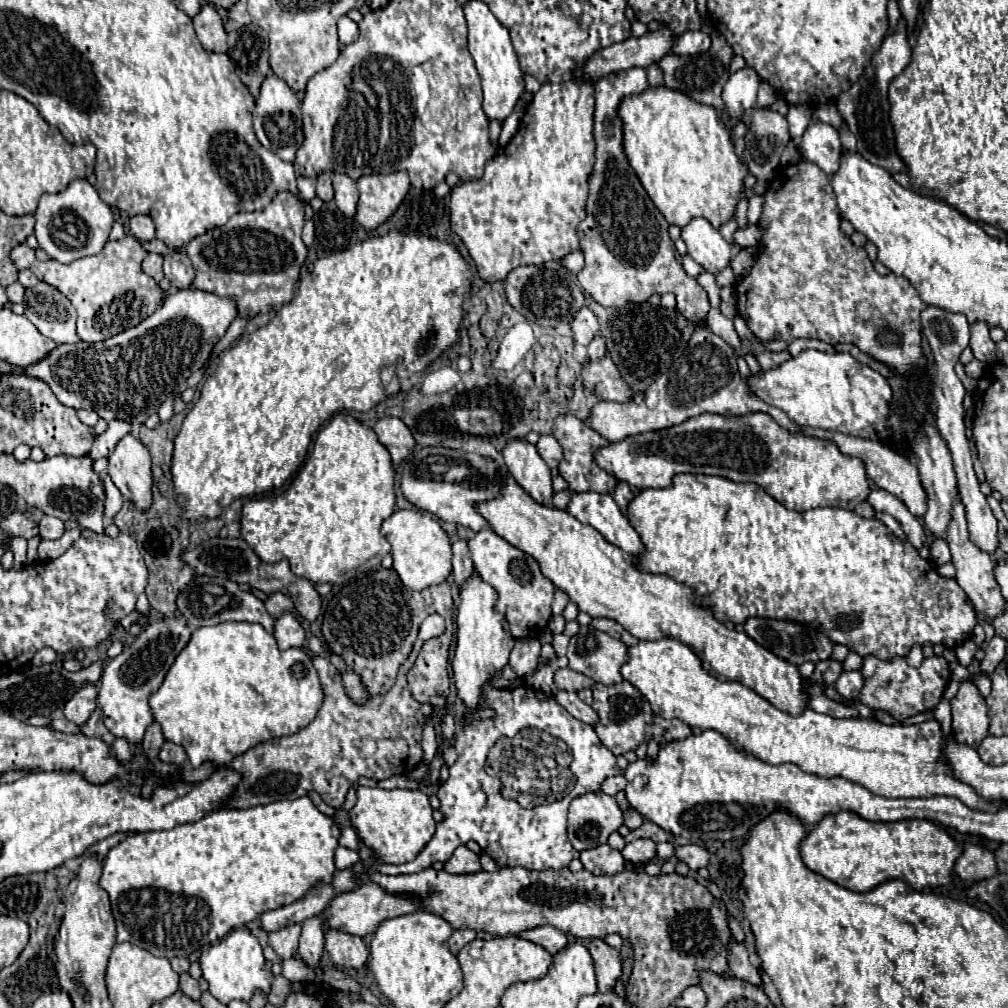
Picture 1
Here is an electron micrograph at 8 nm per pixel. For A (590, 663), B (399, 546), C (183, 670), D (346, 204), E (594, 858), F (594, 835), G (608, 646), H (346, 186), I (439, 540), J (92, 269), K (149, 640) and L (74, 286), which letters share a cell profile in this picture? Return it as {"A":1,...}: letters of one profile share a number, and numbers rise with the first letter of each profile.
{"A":1,"B":2,"C":3,"D":4,"E":5,"F":6,"G":1,"H":4,"I":2,"J":7,"K":8,"L":7}

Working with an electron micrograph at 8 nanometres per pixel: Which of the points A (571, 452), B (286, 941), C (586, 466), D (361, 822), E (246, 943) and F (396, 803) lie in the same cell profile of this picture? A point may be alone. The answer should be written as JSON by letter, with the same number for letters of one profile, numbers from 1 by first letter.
{"A":1,"B":2,"C":1,"D":3,"E":4,"F":3}

